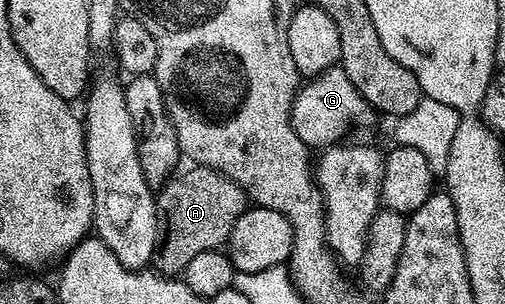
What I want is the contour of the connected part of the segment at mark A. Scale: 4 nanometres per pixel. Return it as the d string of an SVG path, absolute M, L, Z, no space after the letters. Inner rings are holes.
M193 164L188 168L170 177L156 195L160 239L151 262L158 274L166 276L184 275L187 264L199 252L222 249L228 243L231 228L235 228L235 220L247 209L247 199L239 184L206 166Z

